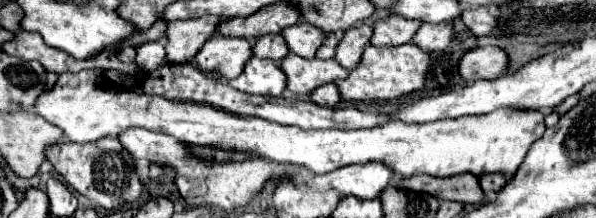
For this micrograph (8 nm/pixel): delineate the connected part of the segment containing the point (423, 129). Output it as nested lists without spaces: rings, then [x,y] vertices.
[[[80,71],[80,73],[62,73],[54,85],[52,91],[42,93],[38,97],[38,105],[34,107],[38,115],[42,115],[52,125],[58,125],[66,137],[74,143],[90,143],[98,141],[102,137],[118,137],[122,131],[130,127],[140,127],[156,133],[172,135],[188,145],[206,145],[214,149],[224,151],[244,151],[254,153],[258,157],[276,161],[276,163],[294,163],[310,169],[312,173],[324,175],[344,165],[354,163],[370,163],[370,161],[382,161],[386,167],[390,167],[400,177],[412,177],[412,175],[434,175],[434,177],[450,177],[459,173],[472,173],[482,175],[484,173],[516,173],[518,165],[524,161],[530,145],[542,137],[544,133],[544,115],[542,113],[506,113],[506,109],[498,109],[494,113],[482,115],[482,117],[458,117],[458,119],[446,119],[446,121],[434,121],[426,125],[402,125],[400,121],[388,121],[384,125],[366,127],[366,129],[300,129],[290,125],[272,123],[260,117],[240,117],[226,113],[222,109],[216,109],[212,105],[194,103],[194,101],[168,101],[158,95],[146,95],[138,89],[126,89],[118,87],[116,83],[108,81],[100,71]]]

